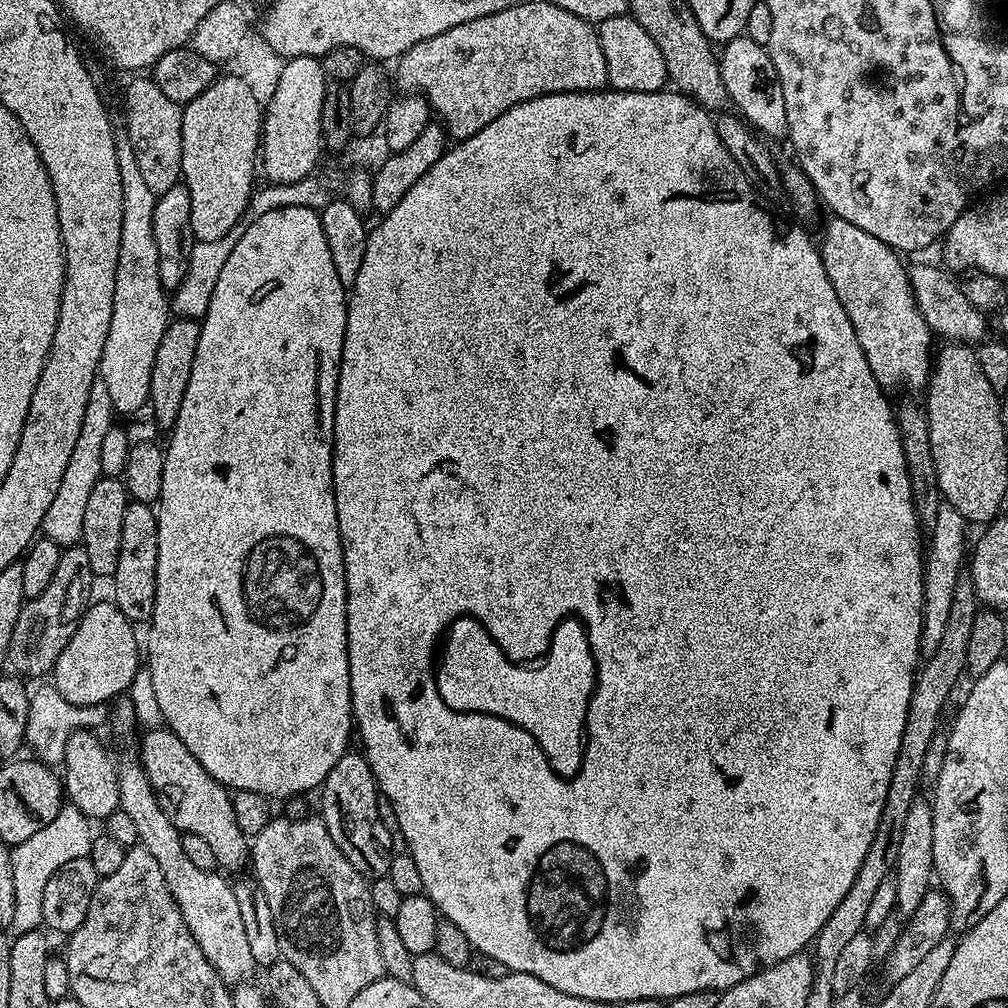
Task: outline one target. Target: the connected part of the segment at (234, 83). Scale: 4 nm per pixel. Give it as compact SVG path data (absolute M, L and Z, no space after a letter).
M237 74L231 76L217 75L210 86L206 86L206 90L202 90L202 94L198 94L198 98L194 98L190 103L183 105L184 113L182 114L182 166L180 174L182 183L188 189L190 194L190 222L188 223L191 235L196 240L202 242L214 242L214 238L222 238L225 234L230 234L233 226L244 220L244 211L246 210L246 202L250 202L254 185L257 183L256 172L258 176L258 153L262 148L262 108L258 104L257 99L253 97L253 93L249 89L243 78Z

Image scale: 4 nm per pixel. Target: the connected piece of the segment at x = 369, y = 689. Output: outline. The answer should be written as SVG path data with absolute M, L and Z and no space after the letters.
M601 90L601 91L598 91L598 92L559 92L559 93L558 93L558 94L550 94L550 95L549 95L549 96L539 96L539 97L538 97L538 98L534 98L534 99L533 99L533 100L527 100L527 101L526 101L526 102L522 102L522 103L521 103L521 104L519 104L519 105L518 105L518 106L510 106L510 110L506 110L506 111L505 111L505 112L503 112L503 113L502 113L502 114L498 114L498 118L494 118L494 122L490 122L490 126L482 126L482 130L478 130L478 134L474 134L474 135L473 135L473 136L471 136L471 137L470 137L470 138L466 138L466 139L465 139L465 140L461 140L461 141L459 141L459 142L456 142L456 143L453 143L453 144L452 144L452 145L451 145L451 147L449 147L449 148L448 148L448 149L447 149L447 150L446 150L446 151L445 151L445 152L444 152L444 153L443 153L443 154L442 154L442 158L438 158L438 162L434 162L434 166L430 166L430 170L426 170L426 174L422 174L422 178L418 178L418 182L414 182L414 186L410 186L410 190L406 190L406 194L405 194L405 196L403 196L403 197L402 197L402 202L398 202L398 206L394 206L394 210L390 210L390 211L389 211L389 212L386 212L386 213L383 213L383 216L382 216L382 219L381 219L381 220L384 220L384 221L382 221L382 222L381 222L381 224L380 224L380 225L378 225L378 226L377 226L377 228L375 228L375 227L373 227L373 228L372 228L372 229L371 229L371 231L369 231L369 234L368 234L368 241L367 241L367 242L366 242L366 254L365 254L365 255L364 255L364 257L362 257L362 266L361 266L361 268L359 268L359 269L358 269L358 278L354 278L354 282L353 282L353 283L352 283L352 284L351 284L351 285L350 285L350 291L349 291L349 292L348 292L348 293L347 293L347 298L348 298L348 317L347 317L347 318L346 318L346 334L345 334L345 335L344 335L344 345L343 345L343 346L342 346L342 358L341 358L341 359L340 359L340 373L339 373L339 374L338 374L338 386L337 386L337 387L336 387L336 409L335 409L335 410L334 410L334 446L333 446L333 447L332 447L332 485L333 485L333 486L334 486L334 502L335 502L335 503L336 503L336 513L337 513L337 514L338 514L338 530L339 530L339 531L340 531L340 545L341 545L341 546L342 546L342 554L343 554L343 555L344 555L344 581L345 581L345 582L346 582L346 590L347 590L347 591L348 591L348 597L347 597L347 598L346 598L346 638L347 638L347 639L348 639L348 665L349 665L349 666L350 666L350 694L351 694L351 695L352 695L352 719L353 719L353 721L354 721L354 728L355 728L355 731L356 731L356 732L357 732L357 733L358 733L358 740L359 740L359 736L360 736L360 740L361 740L361 742L362 742L362 743L364 743L364 748L363 748L363 747L362 747L362 755L364 755L364 756L365 756L365 757L366 757L366 758L367 758L367 760L368 760L368 765L369 765L369 766L370 766L370 770L371 770L371 771L372 771L372 773L373 773L373 774L374 774L374 778L375 778L375 779L376 779L376 787L377 787L377 789L378 789L378 792L379 792L379 795L382 795L382 796L385 796L385 797L386 797L386 798L390 798L390 802L391 802L391 803L392 803L392 805L393 805L393 806L394 806L394 814L395 814L395 815L396 815L396 817L397 817L397 818L398 818L398 826L402 826L402 838L406 838L406 846L407 846L407 847L408 847L408 851L407 851L407 853L408 853L408 854L409 854L409 855L411 855L411 856L412 856L412 858L413 858L413 860L414 860L414 863L415 863L415 865L416 865L416 866L418 866L418 875L419 875L419 877L421 877L421 878L422 878L422 886L423 886L423 888L424 888L424 889L423 889L423 895L425 895L425 896L427 896L427 897L428 897L428 899L429 899L429 900L431 900L431 901L432 901L432 904L433 904L433 905L434 905L434 906L435 906L435 907L436 907L436 910L437 910L437 913L439 913L439 915L440 915L440 916L441 916L441 917L443 917L443 919L445 919L445 920L449 920L449 921L450 921L450 922L454 922L454 926L458 926L458 930L462 930L462 934L466 934L466 938L467 938L467 939L468 939L468 940L469 940L469 942L471 942L471 944L472 944L472 947L473 947L473 949L475 949L475 951L476 951L476 952L481 952L481 953L482 953L482 954L486 954L486 955L487 955L487 956L489 956L489 957L490 957L490 958L495 958L495 959L496 959L496 961L498 961L498 962L502 962L502 966L506 966L506 967L507 967L507 968L508 968L508 970L509 970L509 972L525 972L525 973L526 973L526 974L530 974L530 975L531 975L531 976L533 976L533 977L534 977L534 978L542 978L542 982L546 982L546 986L554 986L554 990L562 990L562 994L574 994L574 995L575 995L575 996L577 996L577 997L578 997L578 998L590 998L590 999L591 999L591 1000L605 1000L605 1001L606 1001L606 1003L608 1003L608 1005L609 1005L609 1006L616 1006L616 1005L619 1005L619 1003L620 1003L620 1001L621 1001L621 1000L629 1000L629 999L630 999L630 998L654 998L654 999L655 999L655 1000L663 1000L663 1001L665 1001L665 1002L667 1002L667 1001L669 1001L669 1000L673 1000L673 999L674 999L674 998L675 998L675 997L676 997L676 996L681 996L681 995L682 995L682 994L694 994L694 993L695 993L695 992L719 992L719 993L722 993L722 992L724 992L724 991L726 991L726 989L728 989L728 988L733 988L733 986L735 986L735 985L736 985L736 984L737 984L737 983L738 983L738 982L742 982L742 981L743 981L743 980L745 980L745 979L746 979L746 978L750 978L750 977L751 977L751 976L752 976L752 975L753 975L753 974L755 974L755 973L756 973L756 972L761 972L761 970L762 970L762 969L764 969L764 968L769 968L769 967L770 967L770 966L774 966L774 965L775 965L775 964L777 964L777 963L778 963L778 962L782 962L782 961L783 961L783 960L785 960L785 959L786 959L786 958L790 958L790 957L791 957L791 956L799 956L799 955L801 955L801 953L803 953L803 952L804 952L804 951L805 951L805 949L807 949L807 948L804 948L804 947L806 947L806 946L807 946L807 944L808 944L808 947L809 947L809 945L811 945L811 944L812 944L812 943L813 943L813 941L815 941L815 938L816 938L816 936L817 936L817 935L818 935L818 934L819 934L819 933L820 933L820 931L821 931L821 930L822 930L822 926L826 926L826 918L830 918L830 914L834 914L834 909L836 909L836 908L837 908L837 906L838 906L838 902L842 902L842 897L843 897L843 896L845 896L845 895L846 895L846 890L850 890L850 885L851 885L851 884L853 884L853 883L854 883L854 878L858 878L858 870L859 870L859 869L861 869L861 867L862 867L862 858L866 858L866 850L870 850L870 842L874 842L874 834L875 834L875 833L876 833L876 831L877 831L877 830L878 830L878 818L882 818L882 806L886 806L886 792L887 792L887 791L888 791L888 790L890 790L890 778L891 778L891 777L892 777L892 775L893 775L893 774L894 774L894 762L898 762L898 746L899 746L899 745L901 745L901 743L902 743L902 732L903 732L903 731L904 731L904 730L906 730L906 716L907 716L907 714L908 714L908 711L909 711L909 710L910 710L910 696L911 696L911 694L912 694L912 688L913 688L913 686L914 686L914 685L915 685L915 684L916 684L916 674L917 674L917 671L918 671L918 665L919 665L919 664L920 664L920 663L921 663L921 660L922 660L922 655L921 655L921 656L920 656L920 651L922 651L922 645L921 645L921 642L920 642L920 631L921 631L921 630L922 630L922 618L923 618L923 617L924 617L924 566L923 566L923 563L922 563L922 544L921 544L921 541L920 541L920 544L919 544L919 542L918 542L918 541L916 541L916 539L918 539L918 538L919 538L919 536L920 536L920 532L922 532L922 525L921 525L921 522L920 522L920 520L919 520L919 518L918 518L918 516L917 516L917 515L916 515L916 510L915 510L915 506L914 506L914 502L913 502L913 501L912 501L912 487L911 487L911 486L910 486L910 474L909 474L909 473L908 473L908 467L907 467L907 466L906 466L906 458L905 458L905 457L904 457L904 455L903 455L903 454L902 454L902 442L901 442L901 441L900 441L900 427L898 427L898 426L897 426L897 424L896 424L896 413L895 413L895 411L894 411L894 408L893 408L893 405L892 405L892 404L890 404L890 405L888 405L888 400L887 400L887 398L886 398L886 397L884 397L884 396L887 396L887 395L886 395L886 392L885 392L885 389L883 389L883 388L881 388L881 386L880 386L880 384L879 384L879 382L878 382L878 381L876 381L876 379L875 379L875 378L874 378L874 374L873 374L873 373L872 373L872 371L871 371L871 370L870 370L870 362L866 362L866 354L862 354L862 346L858 346L858 334L854 334L854 326L850 326L850 318L846 318L846 310L842 310L842 302L838 302L838 294L834 294L834 286L830 286L830 278L829 278L829 277L828 277L828 275L827 275L827 274L826 274L826 266L825 266L825 265L824 265L824 263L823 263L823 262L822 262L822 258L821 258L821 257L820 257L820 250L819 250L819 247L817 247L817 245L816 245L816 244L815 244L815 243L814 243L814 240L813 240L813 237L812 237L812 240L811 240L811 238L810 238L810 237L808 237L808 236L807 236L807 234L806 234L806 233L804 233L804 232L803 232L803 230L802 230L802 229L800 229L800 228L795 228L795 226L796 226L796 227L800 227L800 226L797 226L797 225L796 225L796 224L795 224L795 223L792 223L792 224L793 224L793 225L792 225L792 224L787 224L787 222L786 222L786 221L784 221L784 220L776 220L776 216L775 216L775 214L774 214L774 213L772 213L772 212L771 212L771 210L770 210L770 209L768 209L768 208L763 208L763 206L764 206L764 207L768 207L768 206L765 206L765 205L764 205L764 204L763 204L763 203L762 203L762 200L761 200L761 197L760 197L760 196L759 196L759 195L758 195L758 193L757 193L757 191L756 191L756 189L755 189L755 188L753 188L753 186L752 186L752 183L751 183L751 182L750 182L750 181L749 181L749 180L748 180L748 179L747 179L747 178L746 178L746 174L742 174L742 170L741 170L741 169L740 169L740 167L739 167L739 166L738 166L738 162L734 162L734 158L733 158L733 157L732 157L732 155L730 155L730 154L729 154L729 152L728 152L728 148L727 148L727 147L726 147L726 146L722 146L722 138L718 138L718 130L717 130L717 129L716 129L716 122L715 122L715 119L714 119L714 116L713 116L713 113L710 113L710 112L707 112L707 110L705 110L705 109L704 109L704 107L703 107L703 106L701 106L701 104L695 104L695 103L694 103L694 101L692 101L692 100L691 100L691 99L690 99L690 98L689 98L689 97L688 97L688 96L684 96L684 95L682 95L682 94L681 94L681 93L680 93L680 92L678 92L678 91L675 91L675 90L661 90L661 91L659 91L659 92L617 92L617 91L615 91L615 90Z

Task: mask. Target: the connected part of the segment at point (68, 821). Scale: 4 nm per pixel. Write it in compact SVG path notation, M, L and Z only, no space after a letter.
M71 806L60 809L54 822L46 822L38 834L30 834L26 842L15 845L11 849L12 869L14 870L14 918L11 927L17 933L34 932L43 925L42 894L46 890L46 882L54 875L54 870L66 866L66 862L74 862L74 858L87 856L92 837L93 825L87 816Z

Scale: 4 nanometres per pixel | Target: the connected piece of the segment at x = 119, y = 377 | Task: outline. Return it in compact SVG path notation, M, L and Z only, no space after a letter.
M131 154L118 158L118 175L122 178L122 246L118 246L118 274L114 274L114 306L110 314L110 330L102 346L98 377L106 382L115 411L145 411L150 394L150 374L154 374L154 358L158 342L170 323L170 300L160 281L160 255L154 246L154 206L156 196L146 186Z

